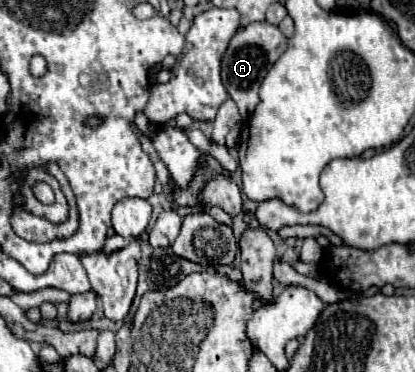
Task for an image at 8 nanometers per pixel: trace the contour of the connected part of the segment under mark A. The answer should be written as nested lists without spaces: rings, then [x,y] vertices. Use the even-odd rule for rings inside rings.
[[[250,22],[242,30],[234,34],[230,40],[224,56],[222,56],[222,82],[228,92],[228,96],[236,102],[242,118],[250,118],[256,104],[258,104],[258,88],[272,68],[272,64],[284,54],[286,50],[286,38],[278,30],[278,26],[270,22]]]

